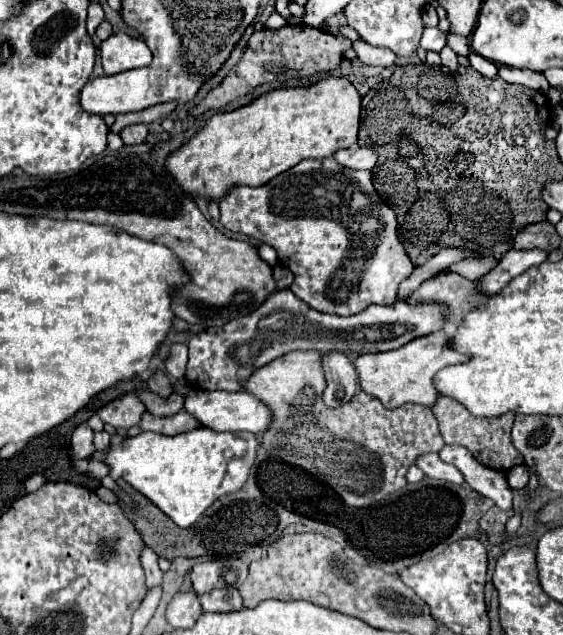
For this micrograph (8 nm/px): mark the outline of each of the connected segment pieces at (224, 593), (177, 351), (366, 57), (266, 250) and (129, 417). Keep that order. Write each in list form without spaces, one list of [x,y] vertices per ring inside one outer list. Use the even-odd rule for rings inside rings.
[[[235,587],[205,593],[199,599],[201,599],[201,607],[205,613],[231,613],[231,611],[243,609],[241,595]]]
[[[173,345],[167,359],[167,371],[175,379],[183,379],[185,369],[187,369],[187,345]]]
[[[363,39],[353,43],[353,51],[357,53],[357,59],[365,65],[381,65],[381,67],[391,67],[395,61],[395,55],[391,49],[385,47],[373,47],[365,43]]]
[[[261,244],[258,247],[258,251],[259,251],[260,257],[263,260],[267,261],[267,263],[269,263],[269,265],[271,265],[272,267],[279,263],[277,252],[275,249],[273,249],[273,247],[270,247],[267,244]]]
[[[127,393],[125,397],[115,399],[105,407],[101,407],[97,415],[101,417],[103,423],[113,425],[115,429],[129,429],[139,423],[143,411],[145,411],[145,405],[139,401],[139,397],[135,393]]]

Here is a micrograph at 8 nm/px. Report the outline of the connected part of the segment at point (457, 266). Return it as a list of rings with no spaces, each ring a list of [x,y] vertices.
[[[485,257],[485,259],[464,260],[461,263],[455,263],[445,269],[445,271],[455,271],[465,275],[467,279],[479,279],[483,275],[487,275],[489,271],[493,271],[499,265],[497,257]]]

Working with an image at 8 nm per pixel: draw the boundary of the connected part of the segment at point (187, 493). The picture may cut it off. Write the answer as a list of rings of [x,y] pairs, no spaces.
[[[199,427],[175,437],[139,433],[107,449],[111,477],[123,477],[133,489],[153,501],[179,527],[191,527],[207,507],[223,495],[239,491],[255,463],[259,441],[253,433],[215,433]]]

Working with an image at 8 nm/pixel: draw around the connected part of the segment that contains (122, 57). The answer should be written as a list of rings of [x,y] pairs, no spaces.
[[[115,33],[101,43],[101,61],[105,75],[115,75],[129,69],[139,69],[151,65],[151,51],[147,43],[139,37],[127,33]]]

